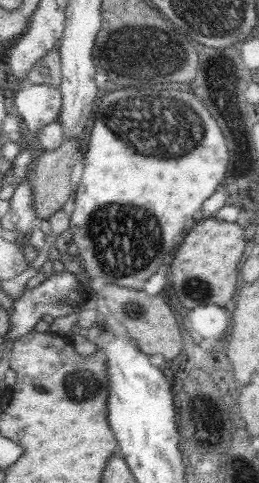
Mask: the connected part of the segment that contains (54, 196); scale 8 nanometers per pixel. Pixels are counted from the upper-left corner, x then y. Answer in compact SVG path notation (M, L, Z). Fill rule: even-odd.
M64 140L58 149L42 151L34 161L34 169L28 177L33 193L32 209L41 220L49 220L59 212L71 195L70 176L73 154L79 140Z

